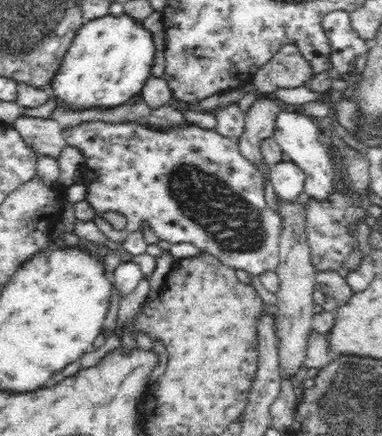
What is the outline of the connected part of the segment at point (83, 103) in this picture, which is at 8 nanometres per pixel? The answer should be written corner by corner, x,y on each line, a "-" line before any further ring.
128,13
120,16
110,15
97,17
90,20
78,29
70,48
63,58
59,71
55,74
54,82
51,83
54,95
59,100
58,107
64,109
89,109
94,107
112,108
130,101
139,95
144,82
150,78
150,70
154,66
154,42
152,34
142,26
141,21
136,21

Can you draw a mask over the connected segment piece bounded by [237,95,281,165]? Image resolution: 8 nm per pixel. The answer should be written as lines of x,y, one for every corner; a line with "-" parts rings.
258,95
245,114
244,132
237,141
240,152
253,165
262,164
264,161
260,144
273,136
275,118
280,107
278,99

